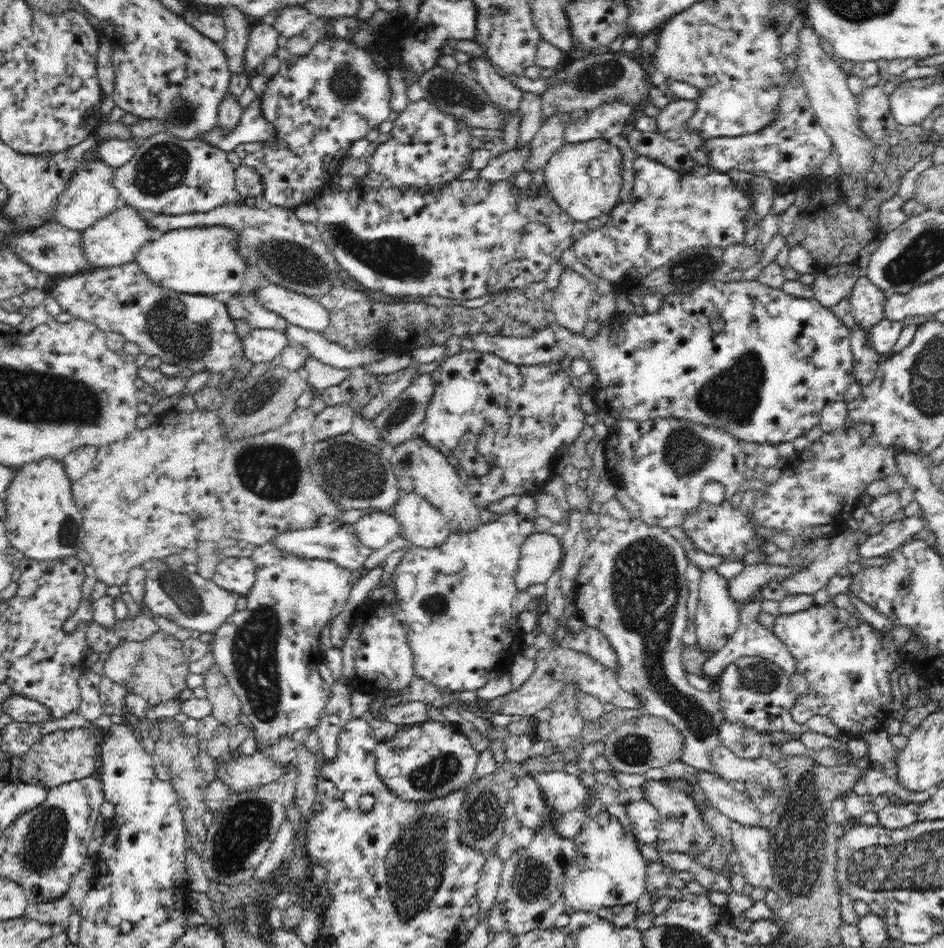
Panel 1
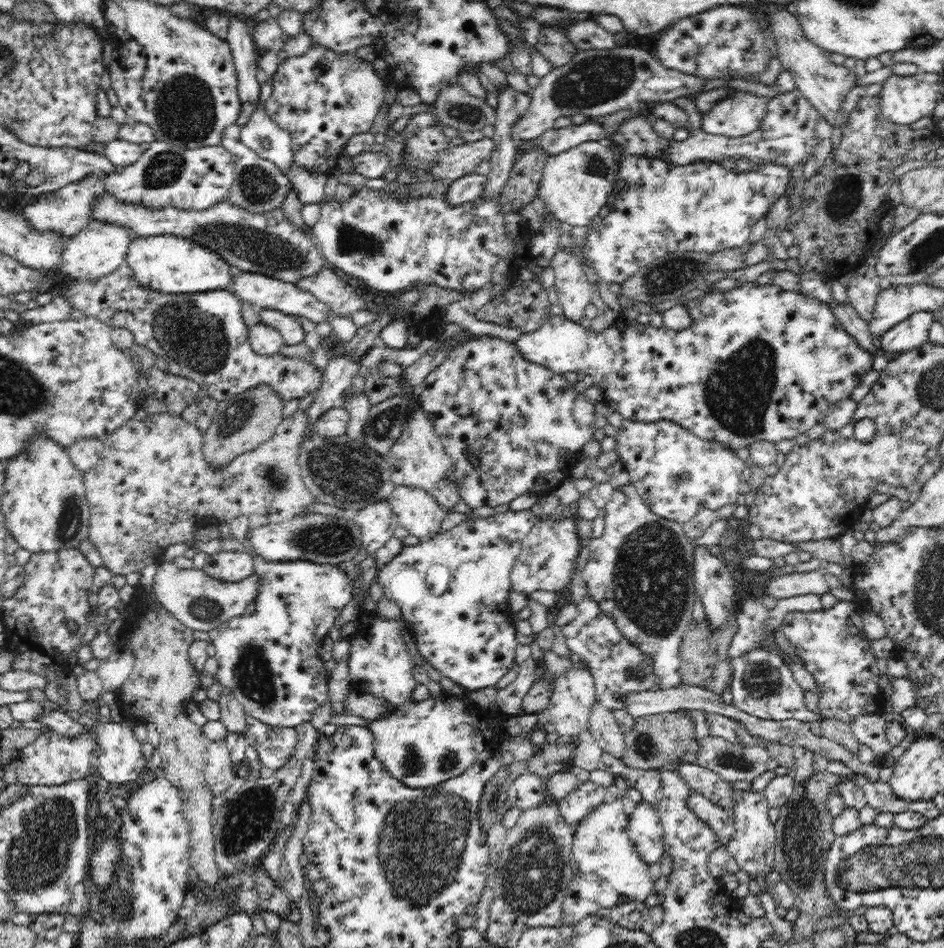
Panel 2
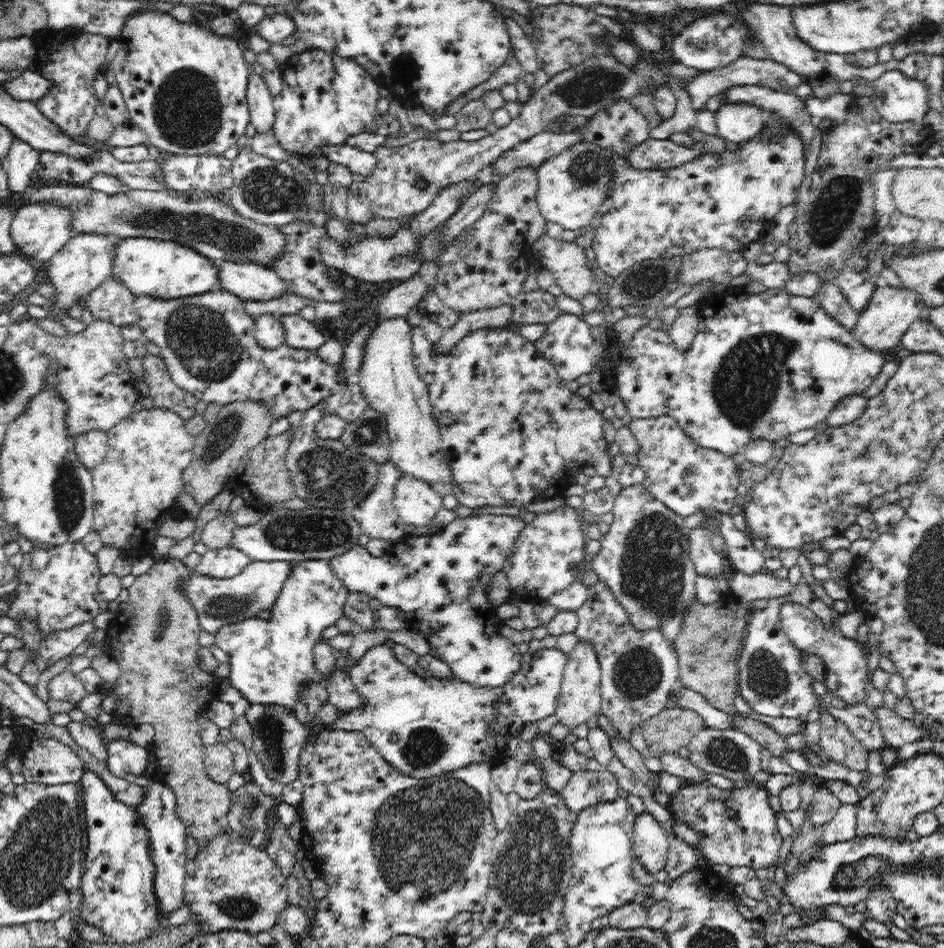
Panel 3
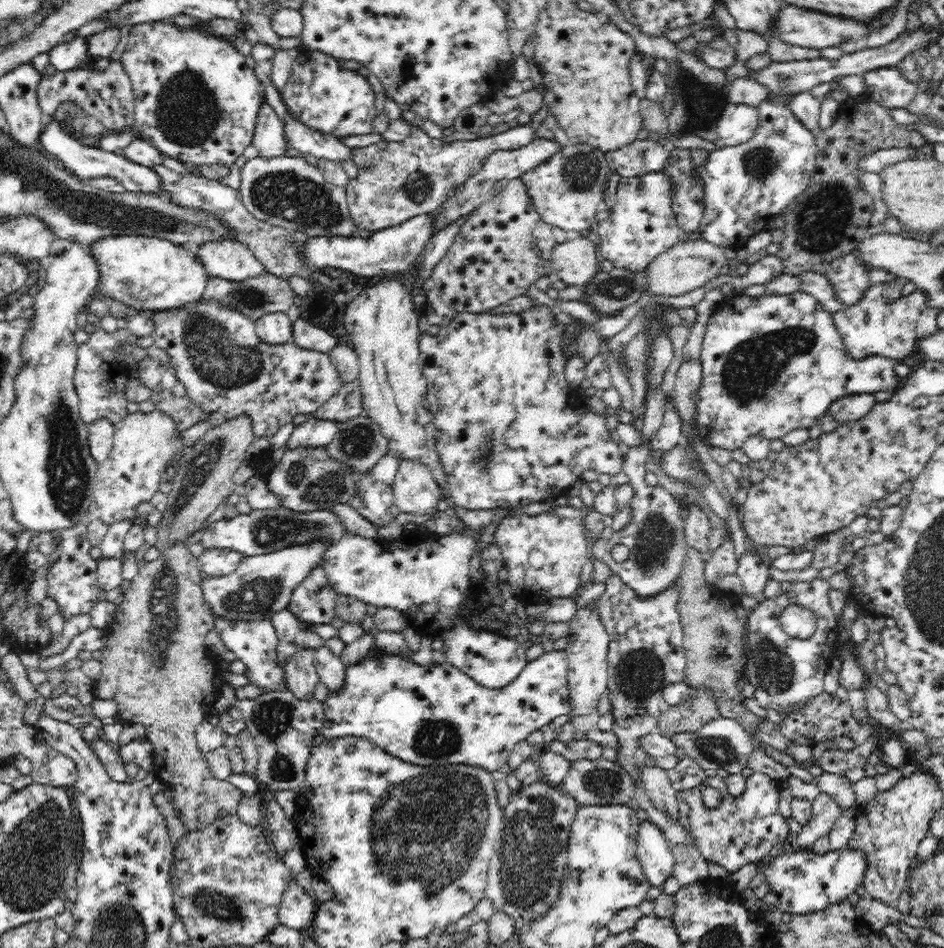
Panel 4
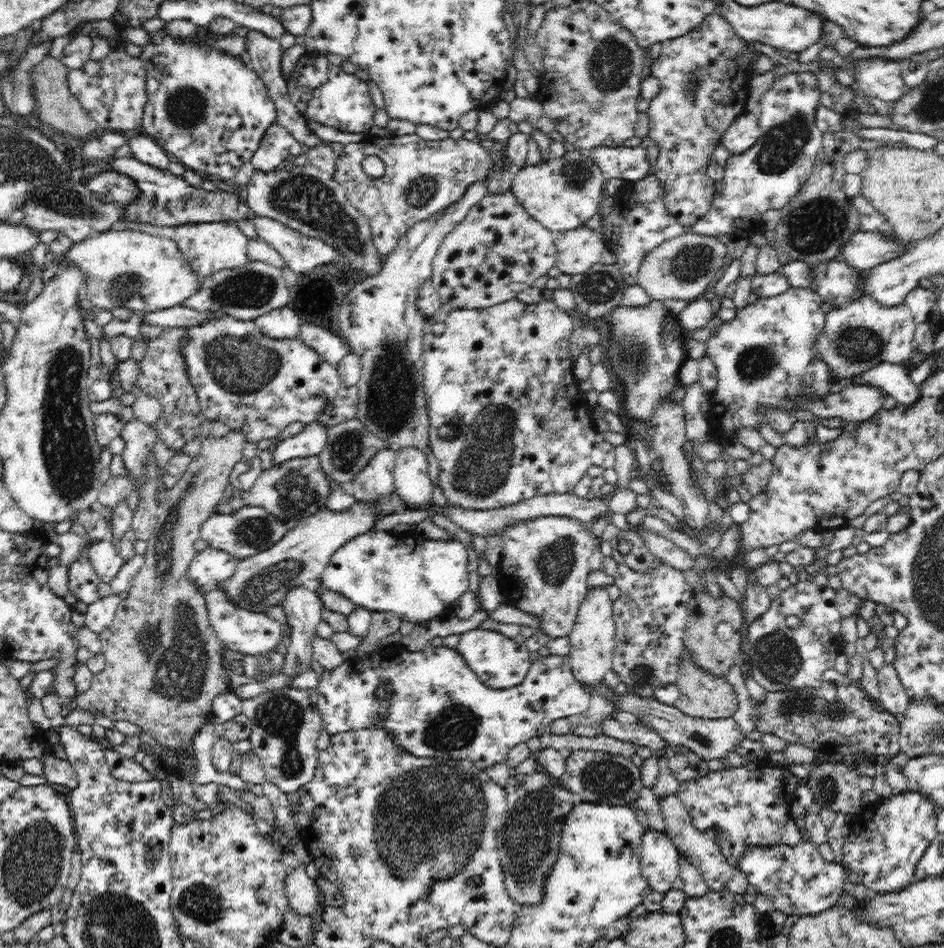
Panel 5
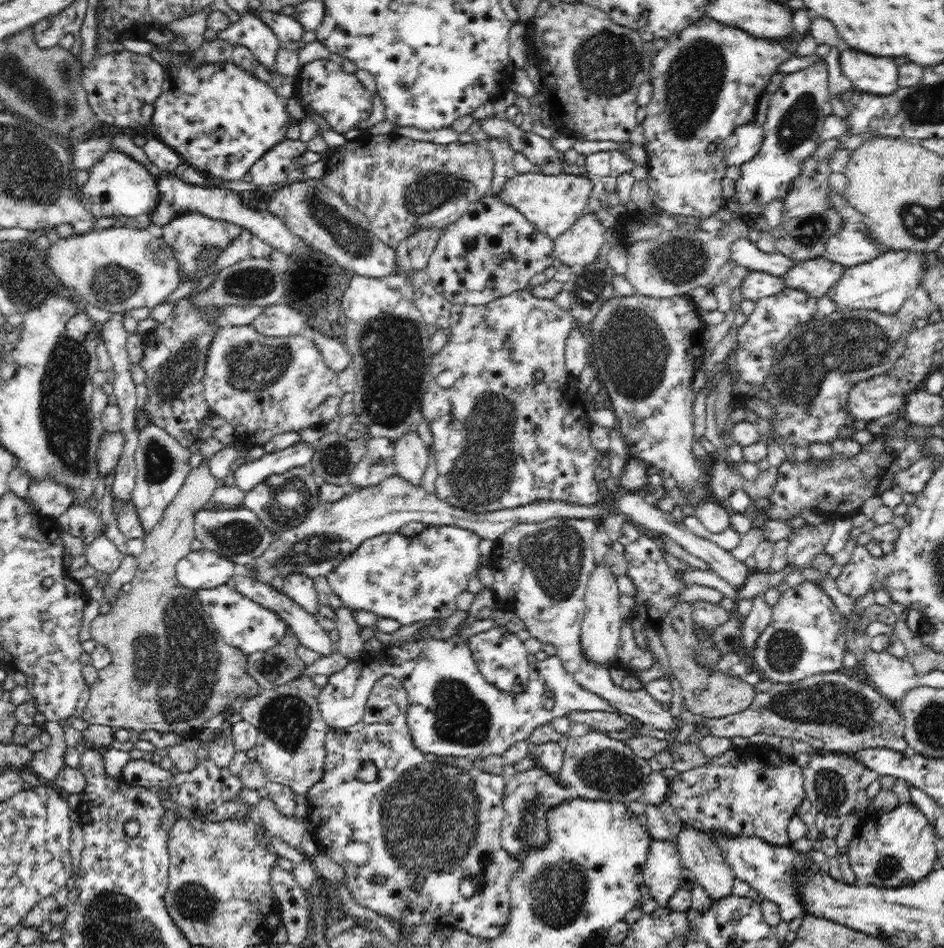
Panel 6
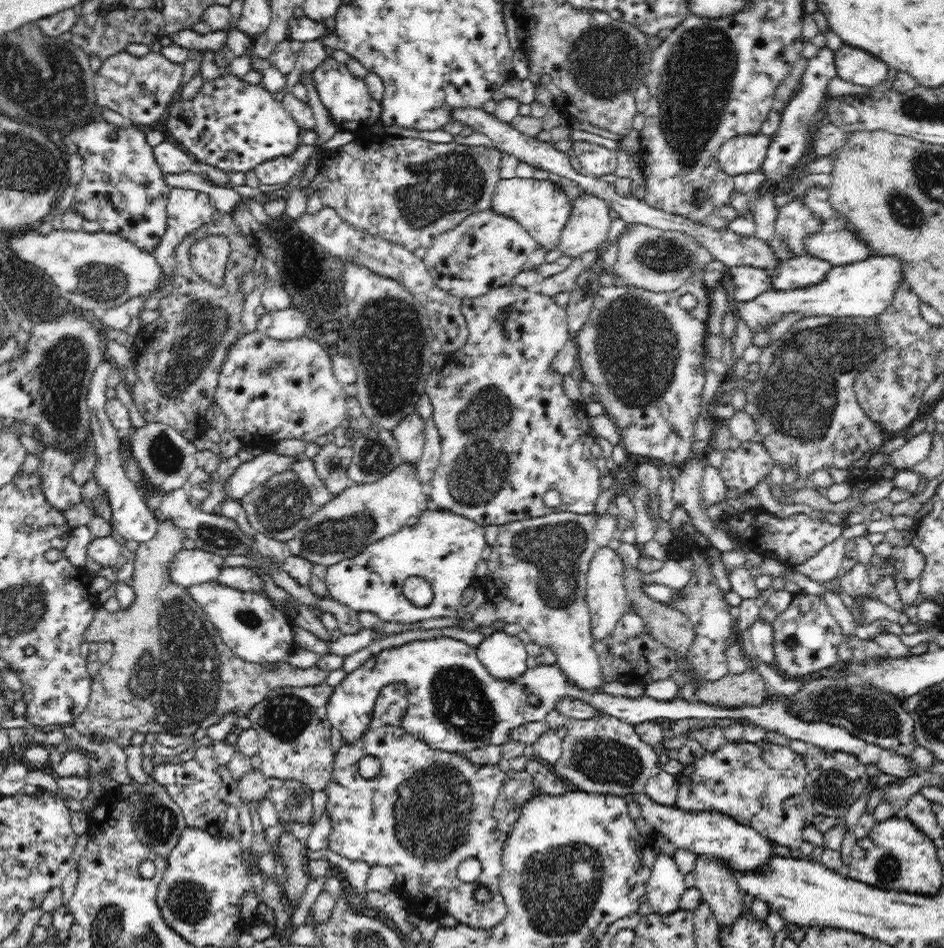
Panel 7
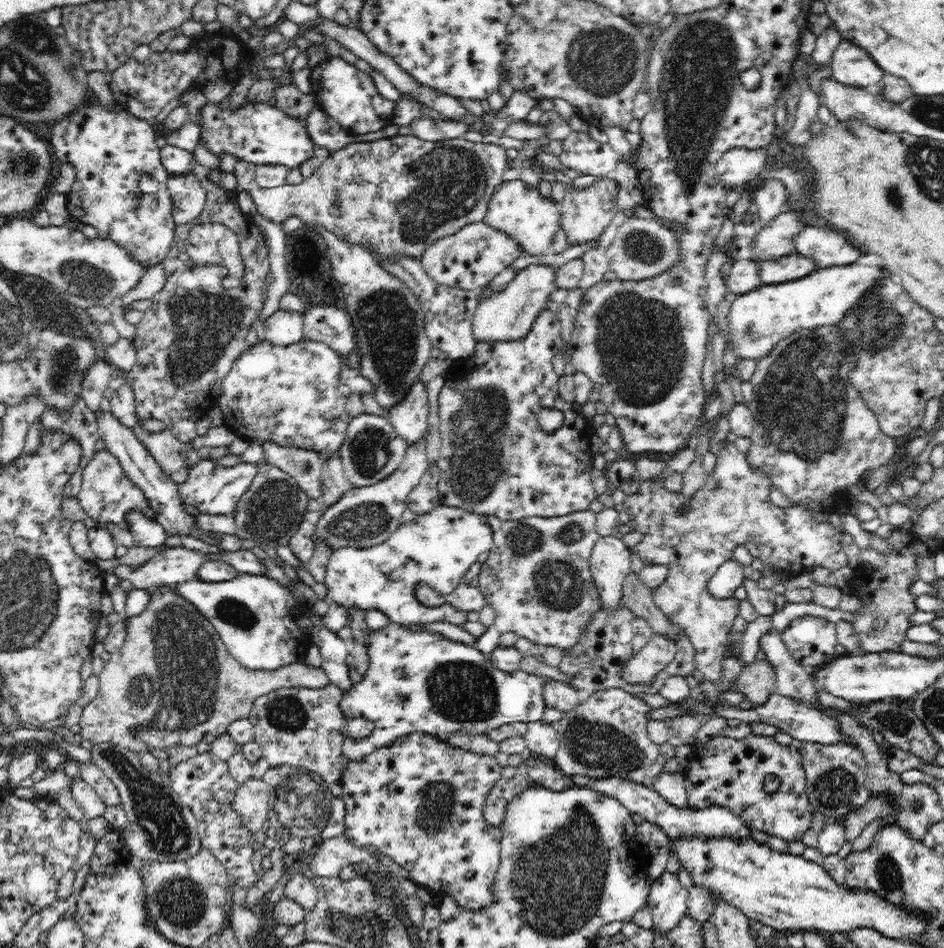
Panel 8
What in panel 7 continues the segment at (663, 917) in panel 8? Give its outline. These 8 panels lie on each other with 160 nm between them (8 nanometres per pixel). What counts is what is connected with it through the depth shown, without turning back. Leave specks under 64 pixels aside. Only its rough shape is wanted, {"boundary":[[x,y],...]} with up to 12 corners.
{"boundary":[[655,852],[647,883],[653,912],[679,909],[685,874],[674,858]]}

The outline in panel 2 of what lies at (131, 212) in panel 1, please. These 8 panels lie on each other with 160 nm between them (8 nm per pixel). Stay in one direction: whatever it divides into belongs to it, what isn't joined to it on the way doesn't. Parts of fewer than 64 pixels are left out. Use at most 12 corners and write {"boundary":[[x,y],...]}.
{"boundary":[[92,218],[67,239],[60,268],[98,280],[127,264],[135,232]]}

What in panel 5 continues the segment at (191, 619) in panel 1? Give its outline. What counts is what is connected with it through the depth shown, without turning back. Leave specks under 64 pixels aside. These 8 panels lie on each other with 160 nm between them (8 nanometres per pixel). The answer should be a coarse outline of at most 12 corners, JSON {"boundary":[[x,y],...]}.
{"boundary":[[396,494],[322,507],[272,548],[239,559],[218,589],[267,614],[330,556],[407,508]]}

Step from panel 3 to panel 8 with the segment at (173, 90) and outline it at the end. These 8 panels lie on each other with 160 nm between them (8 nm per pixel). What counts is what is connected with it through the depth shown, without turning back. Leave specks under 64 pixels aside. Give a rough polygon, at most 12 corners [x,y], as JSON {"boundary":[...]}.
{"boundary":[[208,102],[198,146],[292,169],[314,152],[279,105]]}

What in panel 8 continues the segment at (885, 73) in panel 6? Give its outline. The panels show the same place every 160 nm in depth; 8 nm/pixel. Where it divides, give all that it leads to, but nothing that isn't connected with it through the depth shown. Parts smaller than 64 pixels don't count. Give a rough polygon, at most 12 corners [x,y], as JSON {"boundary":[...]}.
{"boundary":[[842,40],[832,78],[875,90],[885,72],[859,46]]}

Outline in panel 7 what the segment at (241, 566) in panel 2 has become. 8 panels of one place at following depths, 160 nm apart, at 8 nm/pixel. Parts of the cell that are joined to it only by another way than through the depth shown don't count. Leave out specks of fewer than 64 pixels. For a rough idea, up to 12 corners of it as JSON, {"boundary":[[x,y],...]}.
{"boundary":[[184,549],[169,566],[182,588],[214,582],[224,557]]}

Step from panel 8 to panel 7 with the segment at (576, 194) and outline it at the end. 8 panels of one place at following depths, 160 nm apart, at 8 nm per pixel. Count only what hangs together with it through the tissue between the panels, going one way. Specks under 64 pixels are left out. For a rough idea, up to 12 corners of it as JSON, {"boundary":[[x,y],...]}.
{"boundary":[[583,193],[557,250],[576,262],[607,240],[606,201]]}

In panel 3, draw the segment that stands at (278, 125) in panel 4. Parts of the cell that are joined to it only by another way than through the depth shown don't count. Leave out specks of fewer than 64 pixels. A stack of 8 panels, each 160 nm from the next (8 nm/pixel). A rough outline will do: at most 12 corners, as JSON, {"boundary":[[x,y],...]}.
{"boundary":[[248,68],[246,102],[258,132],[273,128],[273,95]]}

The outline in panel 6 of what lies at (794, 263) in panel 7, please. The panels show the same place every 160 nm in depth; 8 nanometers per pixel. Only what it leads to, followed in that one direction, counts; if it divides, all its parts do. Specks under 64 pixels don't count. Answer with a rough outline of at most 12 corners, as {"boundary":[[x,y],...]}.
{"boundary":[[822,257],[801,261],[784,276],[786,287],[816,299],[846,267]]}

